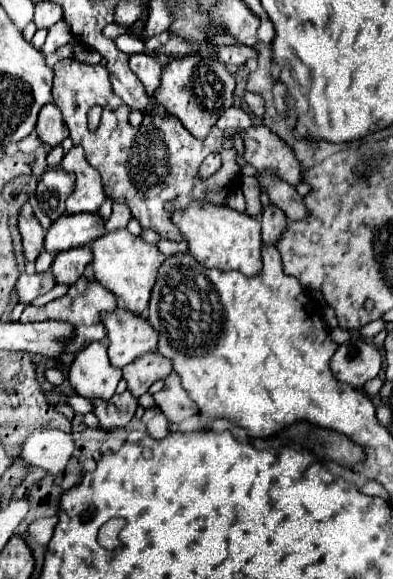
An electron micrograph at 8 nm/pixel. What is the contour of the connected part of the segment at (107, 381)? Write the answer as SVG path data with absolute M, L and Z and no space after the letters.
M90 343L82 349L70 365L68 381L82 397L100 397L108 401L118 381L122 379L122 371L114 369L106 355L106 343Z

